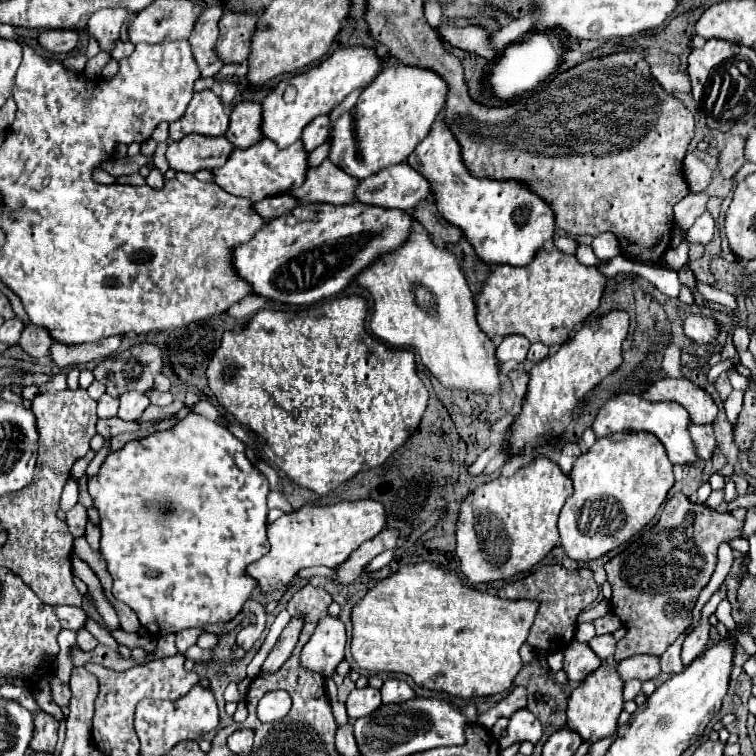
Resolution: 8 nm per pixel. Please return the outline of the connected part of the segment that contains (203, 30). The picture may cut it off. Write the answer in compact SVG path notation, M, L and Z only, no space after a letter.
M212 5L212 7L204 9L204 13L198 17L198 21L192 29L192 35L188 37L200 77L214 77L224 65L214 55L214 43L218 39L218 21L220 21L222 13L224 13L224 9L220 5Z

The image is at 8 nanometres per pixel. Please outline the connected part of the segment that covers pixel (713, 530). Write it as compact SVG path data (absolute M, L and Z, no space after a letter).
M674 493L664 505L660 521L604 565L608 573L608 583L612 585L614 591L610 599L612 613L620 617L626 629L626 635L616 643L614 655L616 661L642 653L662 655L688 629L694 603L714 573L718 545L734 537L742 537L742 521L734 519L730 513L714 511L708 505L692 503L684 493Z

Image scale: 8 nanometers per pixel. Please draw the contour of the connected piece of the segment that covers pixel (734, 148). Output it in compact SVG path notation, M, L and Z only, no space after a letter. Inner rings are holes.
M734 135L726 141L726 147L718 159L718 171L722 173L722 177L726 177L726 179L734 177L738 167L746 161L742 147L744 147L744 137L740 137L740 135Z

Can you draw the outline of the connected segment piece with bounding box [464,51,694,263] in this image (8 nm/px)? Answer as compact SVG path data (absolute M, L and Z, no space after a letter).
M640 51L584 61L558 73L550 85L536 91L530 99L506 105L500 111L502 123L492 131L504 131L512 137L488 139L488 135L480 135L484 141L498 143L470 143L464 163L472 175L528 183L532 191L546 197L554 207L558 229L570 235L592 237L612 231L622 243L622 255L632 261L656 263L664 255L670 247L674 225L672 207L690 193L682 177L682 159L694 137L694 115L676 97L662 91Z

